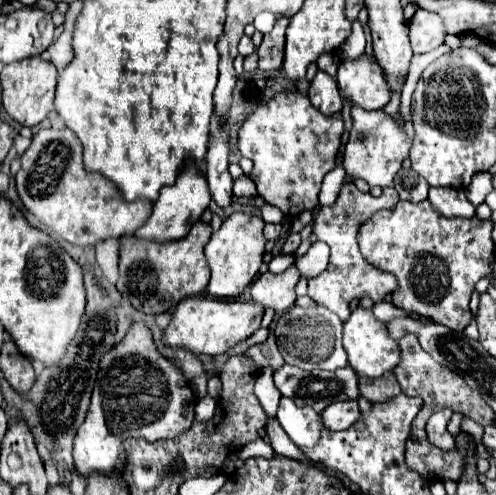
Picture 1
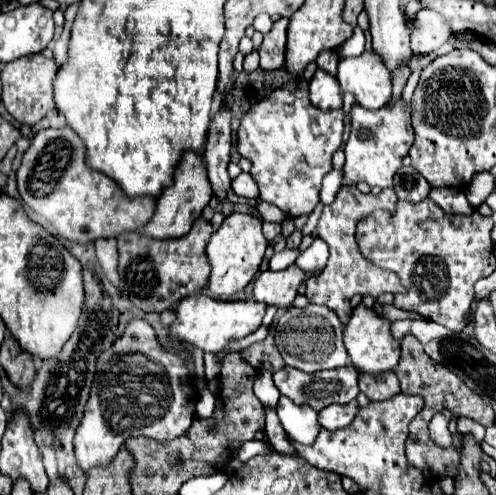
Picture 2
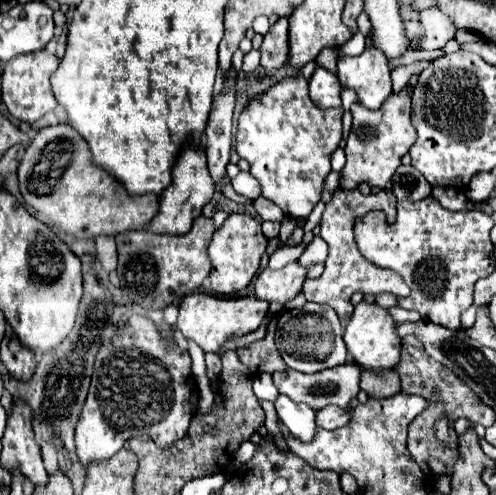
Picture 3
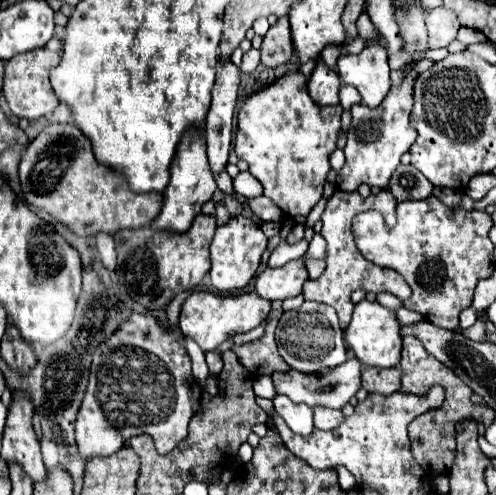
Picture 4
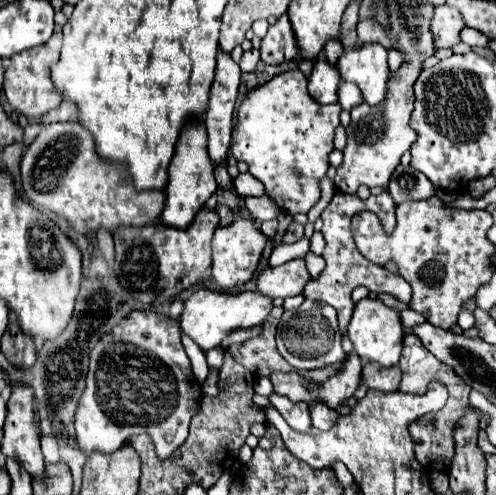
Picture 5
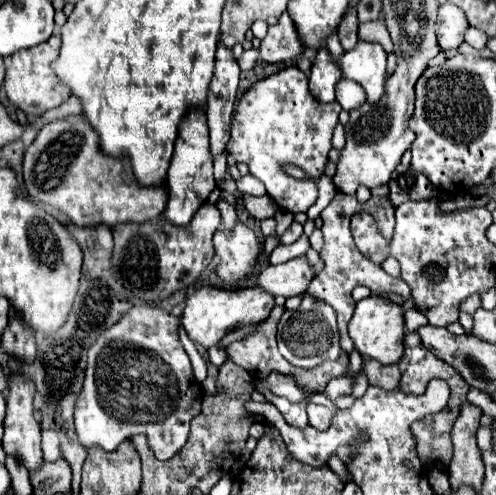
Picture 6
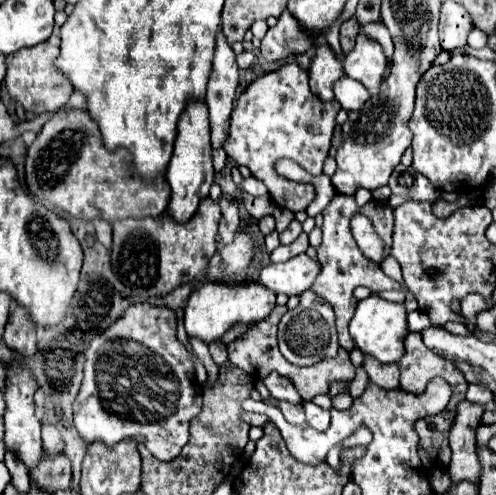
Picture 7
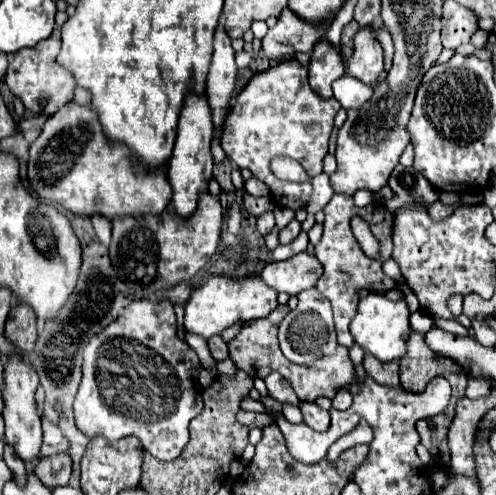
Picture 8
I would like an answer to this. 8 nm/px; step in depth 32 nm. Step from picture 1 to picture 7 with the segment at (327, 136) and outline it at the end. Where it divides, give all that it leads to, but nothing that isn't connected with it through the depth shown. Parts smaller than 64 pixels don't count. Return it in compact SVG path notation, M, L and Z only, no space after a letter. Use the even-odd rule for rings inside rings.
M296 62L284 64L278 70L256 78L240 94L230 114L224 152L238 166L250 168L252 176L268 186L272 200L280 208L288 208L292 212L306 210L308 204L314 200L314 186L280 178L274 170L274 162L280 158L290 158L298 162L308 174L322 174L322 164L330 150L338 110L340 104L336 100L320 102L320 98L310 92L306 70L302 70Z

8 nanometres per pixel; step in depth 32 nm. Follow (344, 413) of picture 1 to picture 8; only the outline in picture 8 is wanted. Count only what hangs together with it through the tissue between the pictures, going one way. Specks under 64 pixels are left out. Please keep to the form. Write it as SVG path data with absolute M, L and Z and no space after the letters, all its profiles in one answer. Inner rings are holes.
M300 402L298 404L300 410L302 410L302 416L304 416L304 424L308 424L312 430L316 432L324 432L330 424L330 414L328 410L320 408L318 404L314 402Z

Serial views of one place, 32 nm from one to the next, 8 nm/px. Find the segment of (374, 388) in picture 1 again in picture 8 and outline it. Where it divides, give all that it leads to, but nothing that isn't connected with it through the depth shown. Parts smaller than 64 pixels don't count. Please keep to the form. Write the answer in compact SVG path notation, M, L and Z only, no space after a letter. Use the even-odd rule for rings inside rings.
M364 356L364 368L366 372L380 384L388 384L388 386L398 386L398 362L388 362L388 364L380 364L380 360L376 360L374 356Z

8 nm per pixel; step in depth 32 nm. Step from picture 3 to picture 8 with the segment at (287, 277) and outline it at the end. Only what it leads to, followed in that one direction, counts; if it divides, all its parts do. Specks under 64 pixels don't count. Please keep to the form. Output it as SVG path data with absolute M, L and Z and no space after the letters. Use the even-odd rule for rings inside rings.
M300 252L288 260L266 264L260 276L270 288L276 288L278 292L298 294L318 282L322 276L322 264L316 260L316 256Z

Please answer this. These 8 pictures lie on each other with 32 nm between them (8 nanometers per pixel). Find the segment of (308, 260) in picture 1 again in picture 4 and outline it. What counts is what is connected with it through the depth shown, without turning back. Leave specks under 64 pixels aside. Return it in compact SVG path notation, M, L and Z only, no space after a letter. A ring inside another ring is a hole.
M314 234L314 238L310 240L310 248L308 248L304 260L306 258L324 258L324 252L326 252L326 240L320 234Z

